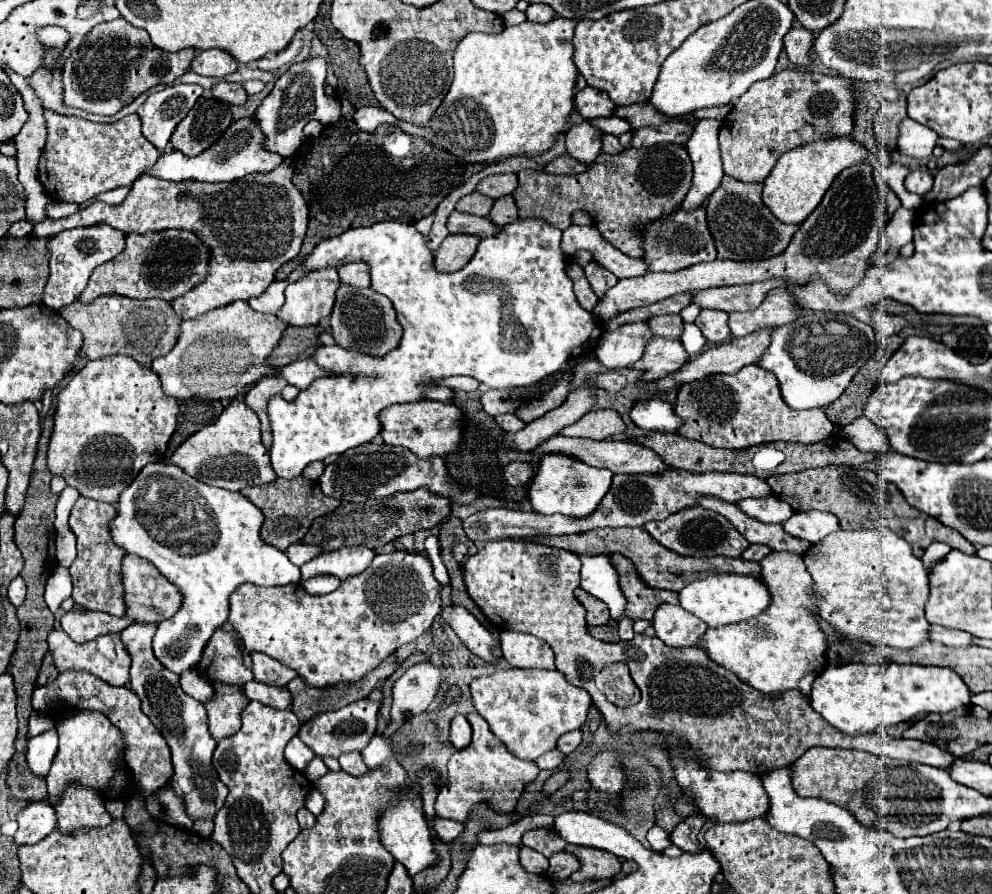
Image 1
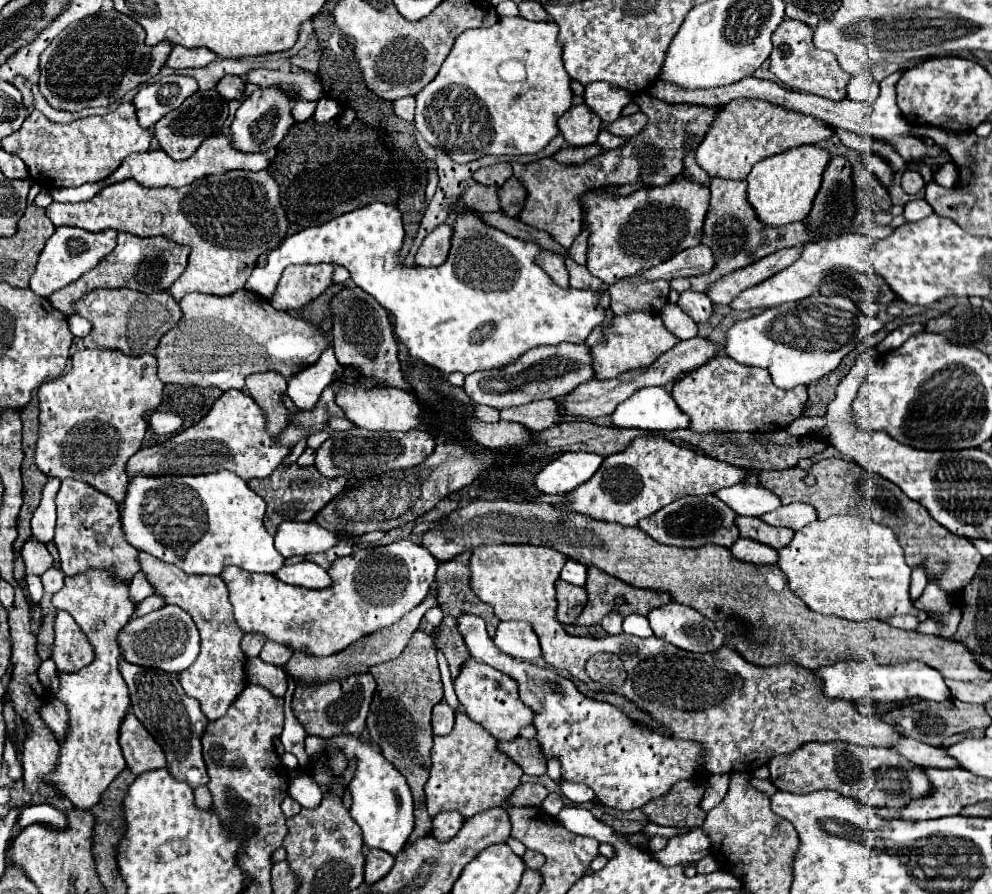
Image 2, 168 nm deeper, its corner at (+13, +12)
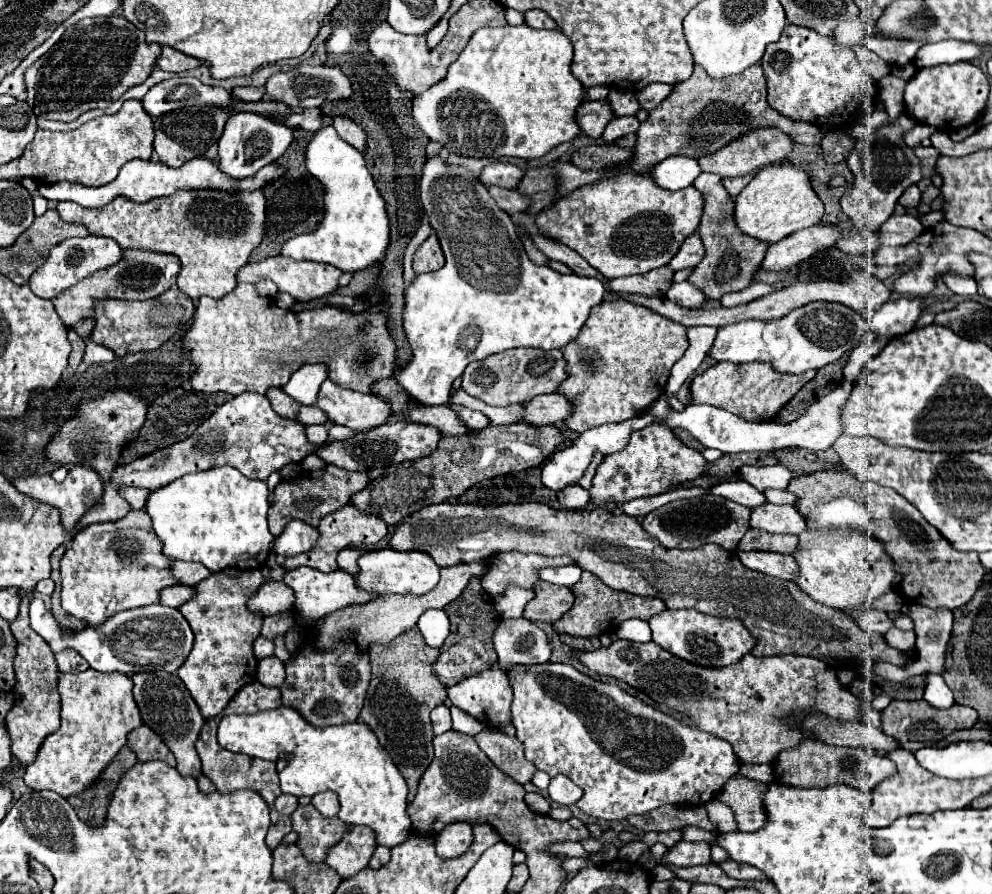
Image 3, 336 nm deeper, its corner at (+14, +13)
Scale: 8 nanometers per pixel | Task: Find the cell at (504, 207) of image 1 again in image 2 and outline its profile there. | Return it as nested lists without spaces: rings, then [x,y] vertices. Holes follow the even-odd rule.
[[[511,176],[501,188],[499,188],[499,206],[501,212],[507,216],[517,216],[525,200],[525,188],[517,184],[517,178]]]

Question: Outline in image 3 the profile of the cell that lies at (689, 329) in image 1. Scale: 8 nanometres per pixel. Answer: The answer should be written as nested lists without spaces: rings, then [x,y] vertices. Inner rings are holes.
[[[690,327],[688,329],[690,347],[686,349],[684,357],[672,367],[666,393],[676,393],[684,385],[684,381],[698,369],[698,365],[704,361],[704,357],[708,355],[714,343],[714,335],[716,335],[716,327]]]

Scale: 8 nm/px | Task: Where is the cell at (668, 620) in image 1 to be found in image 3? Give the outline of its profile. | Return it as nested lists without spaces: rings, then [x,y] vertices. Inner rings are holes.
[[[664,609],[660,615],[652,617],[648,623],[652,629],[654,643],[658,643],[662,649],[670,651],[672,655],[676,655],[688,663],[702,665],[702,667],[720,669],[720,667],[734,665],[744,655],[748,655],[756,645],[756,639],[744,627],[742,621],[728,619],[728,617],[712,617],[712,615],[700,613],[696,609],[678,609],[678,611]]]

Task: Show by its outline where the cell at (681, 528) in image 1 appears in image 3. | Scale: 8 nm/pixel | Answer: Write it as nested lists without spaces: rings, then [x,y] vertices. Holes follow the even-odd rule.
[[[706,493],[696,499],[672,501],[668,505],[658,507],[656,511],[646,515],[646,519],[642,521],[642,527],[648,535],[652,535],[664,547],[670,547],[670,549],[672,547],[696,549],[706,543],[716,543],[728,551],[734,551],[738,541],[750,529],[750,509],[746,509],[744,505],[738,505],[734,501],[728,501],[724,497],[716,497],[712,493]]]

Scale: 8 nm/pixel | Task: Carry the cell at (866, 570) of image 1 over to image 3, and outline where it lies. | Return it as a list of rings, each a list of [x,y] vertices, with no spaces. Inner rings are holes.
[[[832,529],[818,535],[804,531],[800,533],[800,545],[794,553],[794,559],[800,567],[796,585],[806,595],[822,605],[842,609],[852,615],[856,615],[854,611],[860,605],[866,605],[868,601],[890,593],[892,579],[896,575],[892,569],[892,561],[888,561],[880,541],[868,539],[866,535],[856,531]]]

